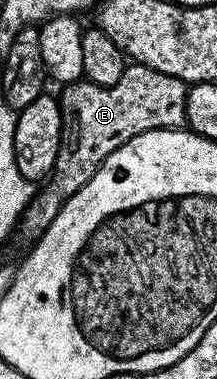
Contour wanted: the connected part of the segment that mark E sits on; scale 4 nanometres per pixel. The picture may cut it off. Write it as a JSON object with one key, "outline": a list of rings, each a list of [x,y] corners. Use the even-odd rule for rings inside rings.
{"outline":[[[138,64],[128,65],[121,80],[117,80],[117,84],[112,86],[98,86],[86,80],[66,83],[62,87],[63,94],[58,95],[63,127],[61,128],[61,148],[57,148],[55,168],[46,181],[38,187],[30,204],[23,209],[23,214],[17,223],[17,234],[28,240],[41,237],[57,216],[57,212],[61,212],[63,205],[94,176],[99,165],[113,152],[117,152],[121,144],[133,140],[133,136],[141,136],[141,132],[150,130],[173,130],[182,127],[187,121],[185,104],[188,89],[188,83],[181,81],[177,76],[165,76],[165,72],[157,72],[153,68]]]}

